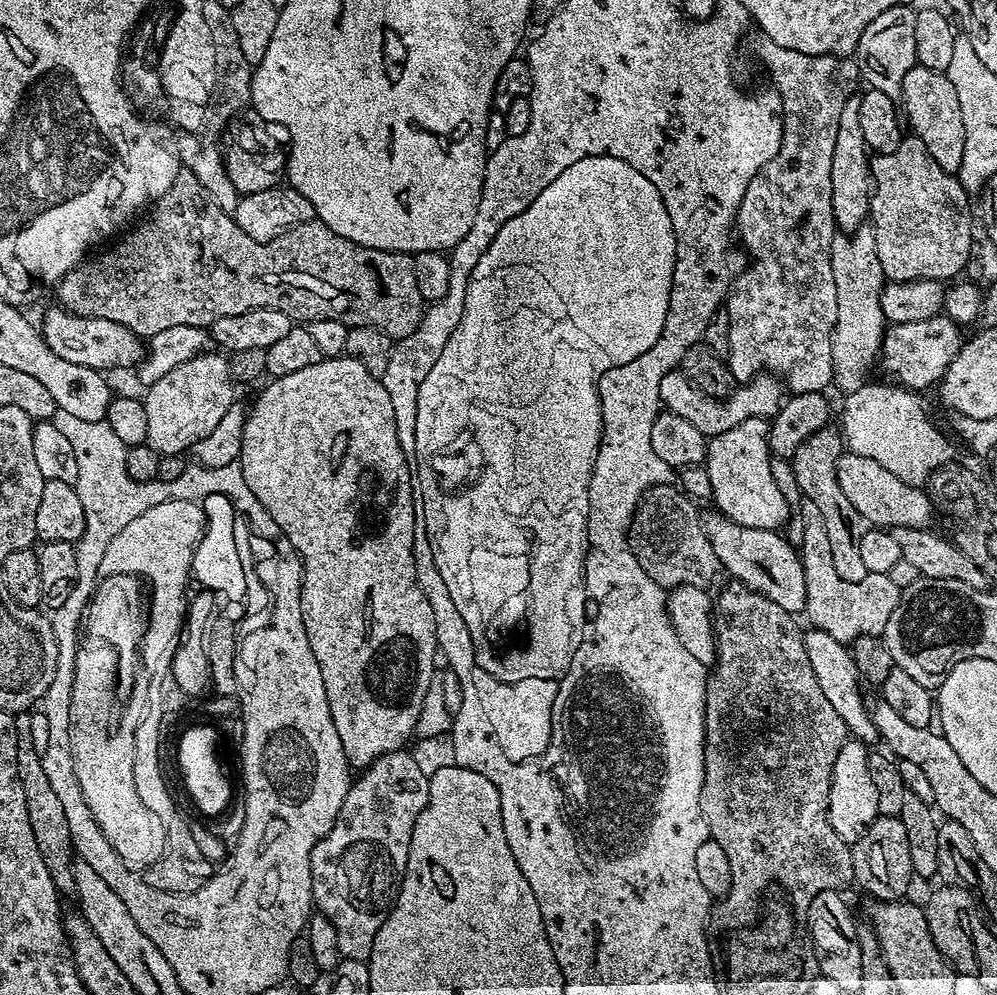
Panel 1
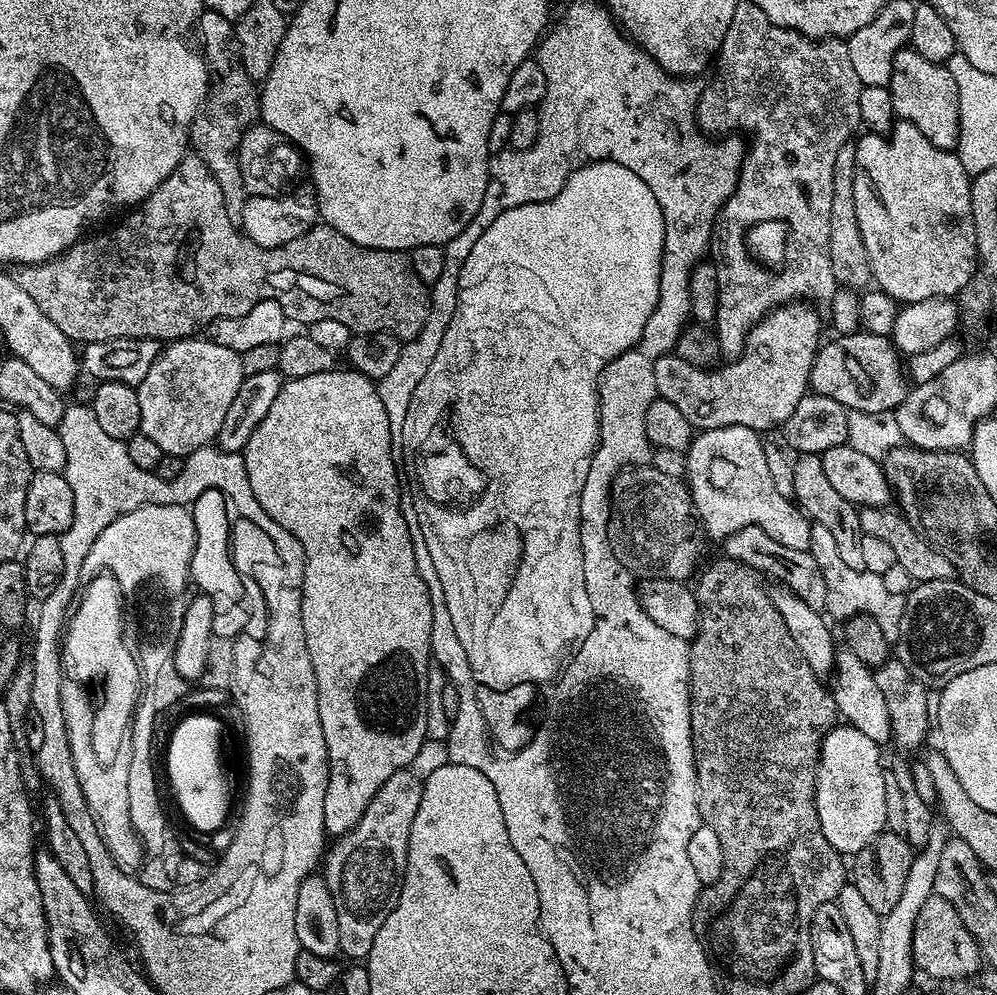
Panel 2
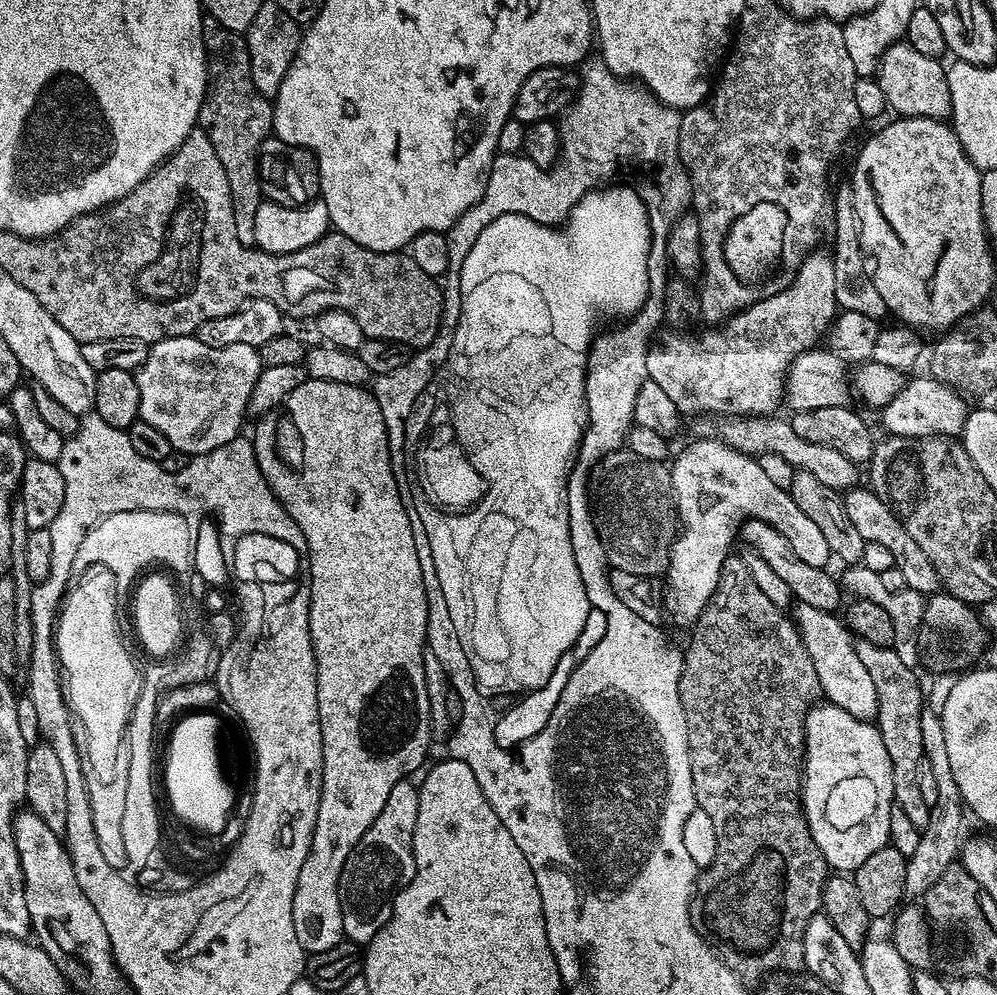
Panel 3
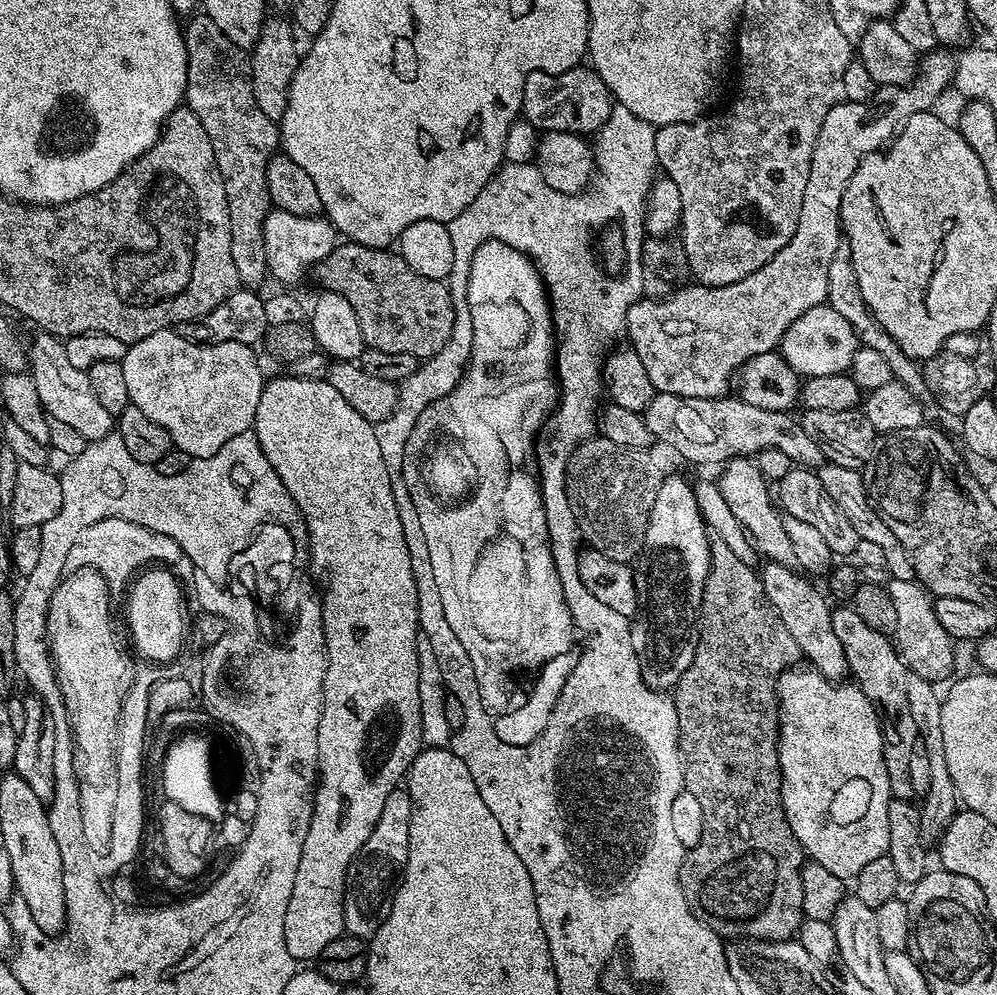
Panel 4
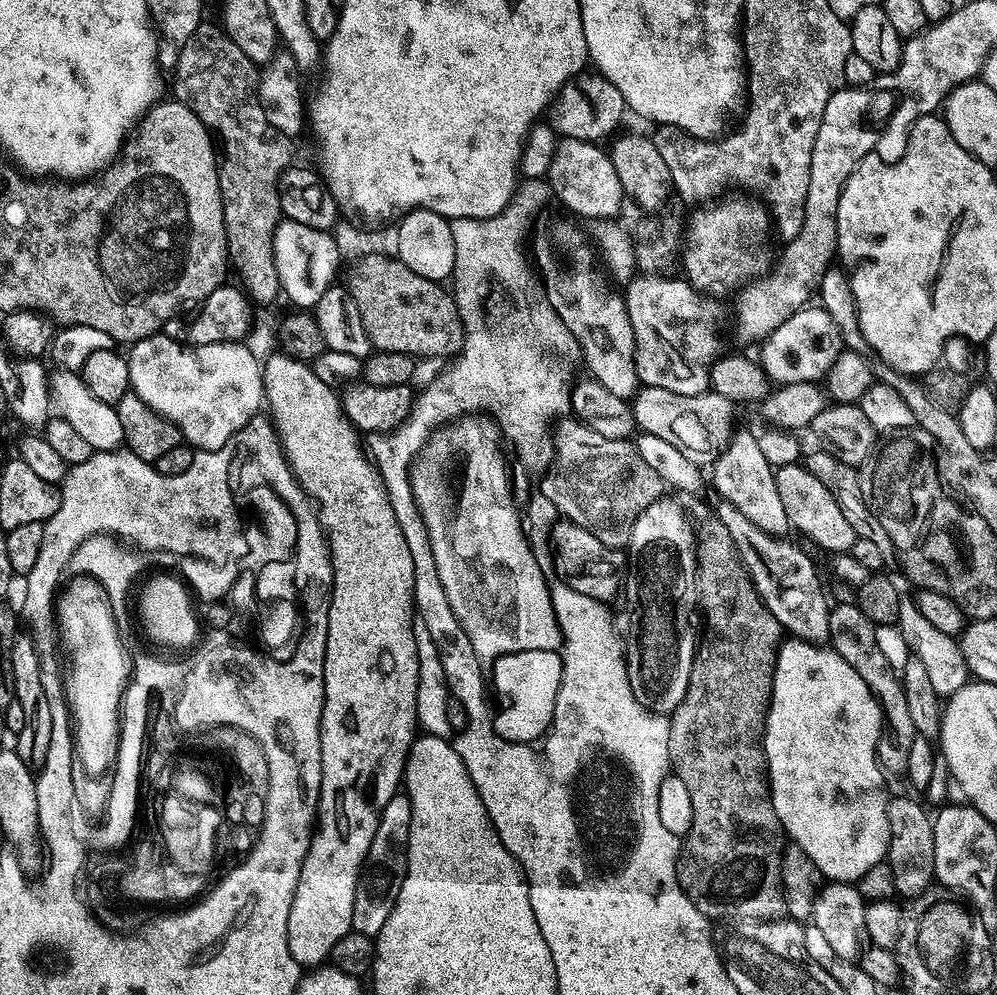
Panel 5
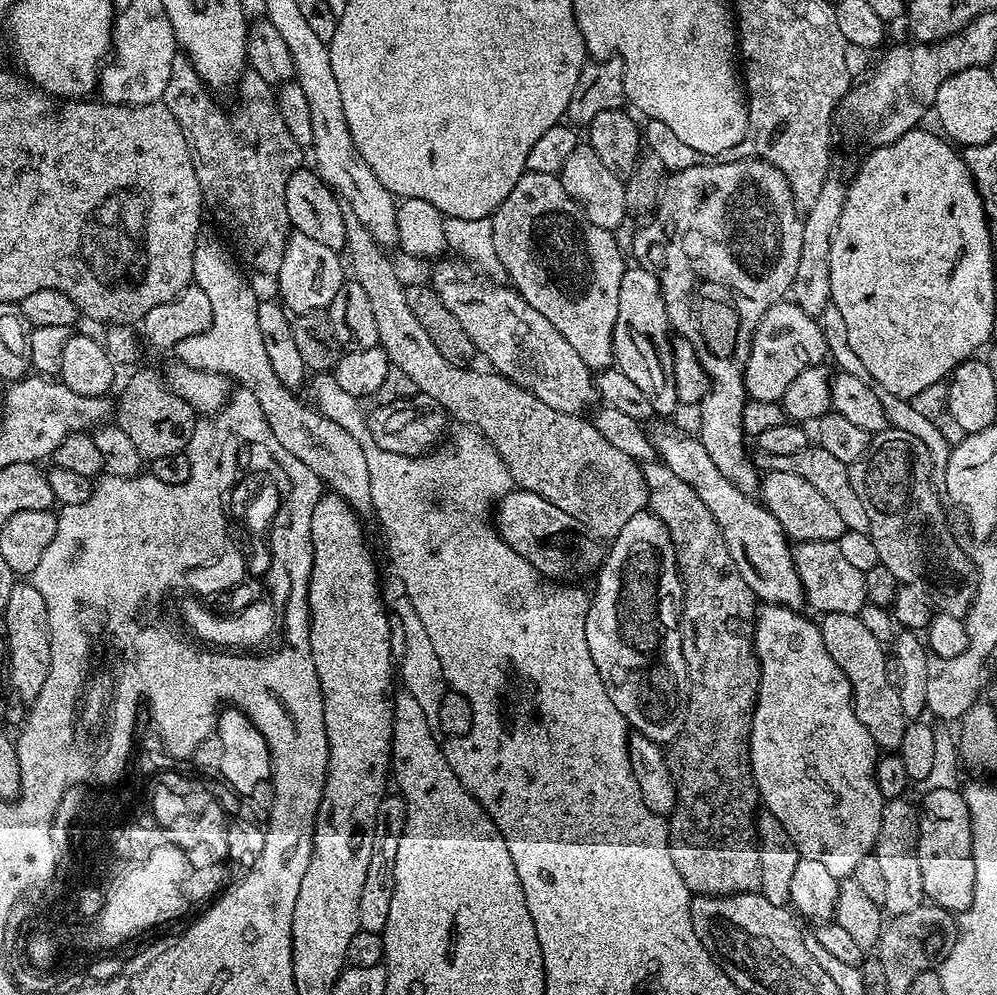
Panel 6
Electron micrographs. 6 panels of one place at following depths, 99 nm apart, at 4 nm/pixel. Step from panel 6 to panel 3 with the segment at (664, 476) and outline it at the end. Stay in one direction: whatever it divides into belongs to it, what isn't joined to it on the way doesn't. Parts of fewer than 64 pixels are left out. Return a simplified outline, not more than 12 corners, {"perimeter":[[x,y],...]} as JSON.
{"perimeter":[[729,554],[680,675],[718,834],[688,909],[745,977],[804,968],[830,875],[802,803],[821,699]]}

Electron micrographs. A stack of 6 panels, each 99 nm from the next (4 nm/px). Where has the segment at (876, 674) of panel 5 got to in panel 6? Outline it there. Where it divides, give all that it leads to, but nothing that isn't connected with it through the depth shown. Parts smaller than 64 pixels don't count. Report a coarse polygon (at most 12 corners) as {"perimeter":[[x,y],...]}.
{"perimeter":[[827,613],[822,642],[877,749],[910,720],[889,657],[859,615]]}

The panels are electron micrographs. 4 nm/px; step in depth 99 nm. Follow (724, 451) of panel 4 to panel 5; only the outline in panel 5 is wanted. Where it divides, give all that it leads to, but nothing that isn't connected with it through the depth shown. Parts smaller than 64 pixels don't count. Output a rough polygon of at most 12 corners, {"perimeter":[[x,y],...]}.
{"perimeter":[[641,385],[639,431],[699,468],[730,439],[734,404],[709,390],[678,395]]}

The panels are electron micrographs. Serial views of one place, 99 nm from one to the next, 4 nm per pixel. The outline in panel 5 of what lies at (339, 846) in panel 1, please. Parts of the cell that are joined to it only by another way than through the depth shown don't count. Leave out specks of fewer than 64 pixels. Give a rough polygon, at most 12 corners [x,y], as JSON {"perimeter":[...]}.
{"perimeter":[[410,798],[380,811],[352,931],[375,938],[406,876]]}

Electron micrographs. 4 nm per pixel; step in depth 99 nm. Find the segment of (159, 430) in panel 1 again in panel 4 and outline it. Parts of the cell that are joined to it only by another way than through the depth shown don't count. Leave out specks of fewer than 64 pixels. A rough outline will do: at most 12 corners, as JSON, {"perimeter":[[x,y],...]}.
{"perimeter":[[163,328],[120,361],[131,407],[188,457],[255,425],[249,345]]}

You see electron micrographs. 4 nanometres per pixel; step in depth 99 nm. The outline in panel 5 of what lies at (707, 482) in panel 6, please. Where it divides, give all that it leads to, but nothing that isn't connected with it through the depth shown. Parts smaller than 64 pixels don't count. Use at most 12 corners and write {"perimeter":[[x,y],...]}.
{"perimeter":[[733,503],[714,507],[781,629],[827,641],[815,562]]}

